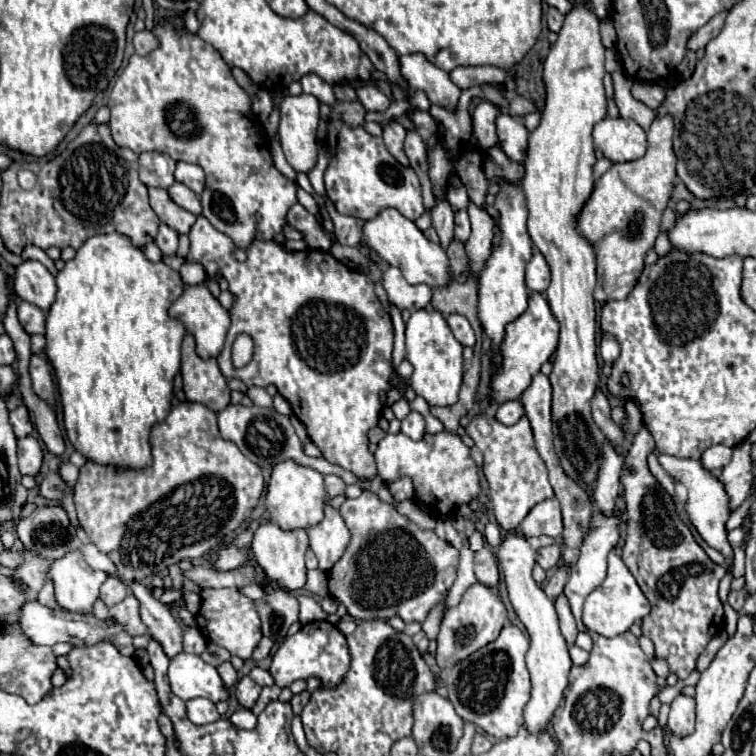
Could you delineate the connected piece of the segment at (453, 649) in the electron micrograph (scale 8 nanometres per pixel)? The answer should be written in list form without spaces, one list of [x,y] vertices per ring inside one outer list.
[[[482,583],[470,585],[464,591],[460,603],[456,607],[446,609],[446,613],[444,613],[442,627],[440,627],[440,633],[438,633],[438,639],[436,639],[438,641],[438,649],[436,649],[438,667],[450,669],[450,667],[454,667],[454,663],[466,659],[474,651],[492,643],[500,635],[506,621],[508,621],[506,607],[504,607],[500,595],[494,589],[490,589]]]

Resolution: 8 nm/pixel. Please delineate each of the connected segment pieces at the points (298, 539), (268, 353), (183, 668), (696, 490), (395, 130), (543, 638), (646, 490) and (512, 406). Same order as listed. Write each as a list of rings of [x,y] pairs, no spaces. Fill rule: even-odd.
[[[272,521],[260,523],[260,527],[254,533],[254,541],[252,541],[252,549],[256,555],[258,565],[264,569],[264,573],[278,581],[282,587],[294,591],[294,589],[302,589],[306,583],[306,565],[304,565],[304,553],[308,551],[308,535],[304,529],[282,529]]]
[[[198,215],[196,217],[196,223],[192,225],[190,233],[190,251],[186,255],[186,261],[190,263],[200,263],[204,267],[204,271],[208,273],[208,277],[216,277],[218,273],[228,281],[228,287],[230,287],[230,293],[236,297],[232,307],[230,307],[230,319],[232,319],[232,325],[228,329],[228,337],[226,337],[226,345],[224,345],[224,351],[220,353],[218,357],[218,365],[220,365],[220,371],[226,379],[242,379],[248,387],[252,385],[258,385],[258,387],[268,387],[268,385],[274,385],[278,389],[278,393],[290,403],[294,415],[304,423],[306,431],[308,431],[308,437],[312,439],[312,443],[322,451],[322,455],[330,461],[330,463],[336,463],[348,471],[352,471],[356,477],[360,479],[372,479],[376,475],[376,467],[374,467],[374,455],[368,451],[368,439],[366,439],[366,433],[376,427],[378,419],[382,417],[382,409],[384,405],[380,403],[380,395],[378,391],[386,391],[386,405],[392,405],[394,401],[402,399],[404,397],[404,385],[402,389],[394,389],[392,383],[390,383],[390,377],[392,377],[392,345],[394,345],[394,327],[392,327],[392,321],[390,321],[390,315],[382,309],[376,293],[374,293],[374,283],[368,275],[364,273],[358,273],[358,271],[352,271],[352,267],[340,263],[338,259],[334,259],[330,253],[326,251],[318,251],[318,249],[304,249],[304,251],[288,251],[284,249],[280,243],[276,243],[274,239],[272,241],[260,241],[260,239],[254,239],[246,249],[246,261],[238,261],[232,257],[232,253],[238,249],[234,245],[234,241],[226,235],[226,233],[220,233],[204,215]],[[238,333],[246,333],[252,337],[254,341],[254,357],[248,365],[240,369],[236,369],[232,365],[232,359],[230,359],[230,351],[232,351],[232,343],[236,339]]]
[[[186,651],[170,659],[168,681],[170,681],[172,693],[184,701],[194,697],[206,697],[214,703],[228,699],[228,691],[224,689],[224,683],[216,667],[204,663],[198,655],[192,655]]]
[[[658,455],[658,461],[666,469],[668,475],[672,475],[676,481],[680,481],[680,483],[686,485],[686,489],[688,489],[686,513],[690,517],[690,523],[696,527],[696,531],[700,533],[700,537],[710,547],[718,549],[724,555],[726,569],[730,571],[732,563],[734,563],[734,551],[732,551],[732,547],[728,545],[728,539],[726,539],[726,527],[724,527],[724,523],[730,517],[730,507],[728,507],[728,493],[726,493],[722,481],[716,475],[712,475],[708,469],[704,469],[702,463],[696,461],[696,459],[680,459],[680,457],[672,457],[672,455]]]
[[[390,121],[384,125],[384,133],[382,133],[382,139],[384,139],[384,145],[388,147],[388,151],[402,163],[402,165],[408,165],[408,157],[402,149],[402,143],[404,143],[404,137],[406,137],[406,129],[398,123],[398,121]]]
[[[508,533],[496,549],[496,557],[508,587],[510,603],[530,635],[530,651],[526,655],[526,665],[532,677],[532,697],[524,707],[524,727],[528,729],[528,733],[538,735],[540,731],[548,729],[554,711],[558,709],[564,697],[562,691],[568,685],[568,671],[572,667],[572,661],[568,655],[566,641],[558,629],[558,615],[554,609],[554,601],[548,599],[542,587],[532,579],[532,569],[536,565],[534,555],[536,551],[530,547],[528,539],[524,539],[520,533]]]
[[[642,427],[624,457],[622,469],[626,513],[638,521],[642,531],[640,569],[648,573],[646,585],[652,603],[652,613],[642,621],[642,631],[654,643],[656,657],[664,659],[678,679],[686,679],[696,669],[696,659],[706,649],[708,641],[724,629],[724,609],[718,597],[718,585],[726,575],[726,569],[708,559],[694,541],[690,529],[676,515],[668,493],[662,491],[660,483],[650,475],[646,465],[650,451],[654,451],[654,439],[646,427]]]
[[[506,401],[496,411],[496,419],[504,425],[514,425],[522,415],[524,415],[524,407],[520,401]]]

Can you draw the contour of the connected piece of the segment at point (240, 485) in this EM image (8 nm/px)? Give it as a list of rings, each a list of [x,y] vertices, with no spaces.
[[[180,403],[178,407],[174,407],[170,411],[170,415],[166,417],[166,421],[154,425],[152,429],[152,435],[150,435],[150,447],[152,447],[152,465],[150,467],[144,467],[144,469],[120,469],[116,465],[100,465],[100,463],[94,463],[94,461],[88,461],[82,469],[80,469],[80,477],[78,477],[78,483],[76,483],[76,495],[74,495],[74,503],[76,503],[76,511],[78,511],[78,519],[80,519],[80,525],[82,529],[86,531],[88,529],[88,537],[90,541],[102,551],[106,553],[114,565],[116,565],[116,575],[126,581],[126,583],[134,583],[134,581],[142,581],[146,577],[152,577],[152,575],[158,575],[162,573],[162,569],[168,569],[170,565],[176,565],[180,563],[182,559],[194,559],[194,557],[200,557],[204,553],[208,553],[210,549],[214,549],[226,535],[230,535],[234,529],[238,529],[254,511],[254,507],[258,505],[260,501],[260,495],[262,495],[262,489],[264,489],[264,477],[262,477],[262,471],[256,463],[252,463],[250,459],[246,459],[242,455],[242,451],[230,443],[230,441],[224,441],[220,435],[218,435],[218,425],[216,425],[216,413],[210,411],[208,407],[204,407],[202,403]]]

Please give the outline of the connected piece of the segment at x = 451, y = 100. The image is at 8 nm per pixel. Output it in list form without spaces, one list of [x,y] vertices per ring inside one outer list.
[[[422,53],[400,55],[398,63],[400,63],[402,79],[410,83],[412,89],[424,91],[426,97],[440,107],[446,107],[446,109],[456,107],[460,89],[450,81],[446,71],[438,69]]]

